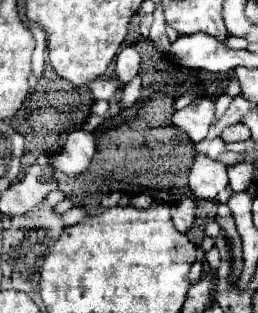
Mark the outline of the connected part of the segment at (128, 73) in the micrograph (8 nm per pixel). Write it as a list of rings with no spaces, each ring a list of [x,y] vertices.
[[[134,46],[126,47],[122,49],[118,55],[116,55],[116,75],[120,77],[120,83],[130,83],[138,71],[140,71],[141,56],[138,55],[138,51]]]

